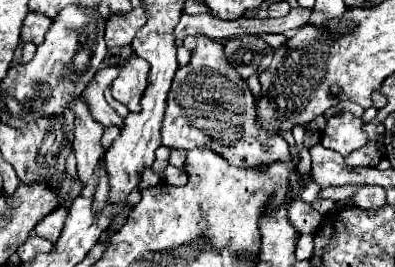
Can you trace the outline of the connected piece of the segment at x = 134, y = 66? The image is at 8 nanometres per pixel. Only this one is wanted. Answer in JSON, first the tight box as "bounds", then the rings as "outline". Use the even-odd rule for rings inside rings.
{"bounds":[111,56,149,112],"outline":[[[139,56],[119,62],[119,76],[111,84],[111,92],[113,98],[123,102],[131,112],[141,110],[139,100],[147,88],[147,72],[149,64]]]}

